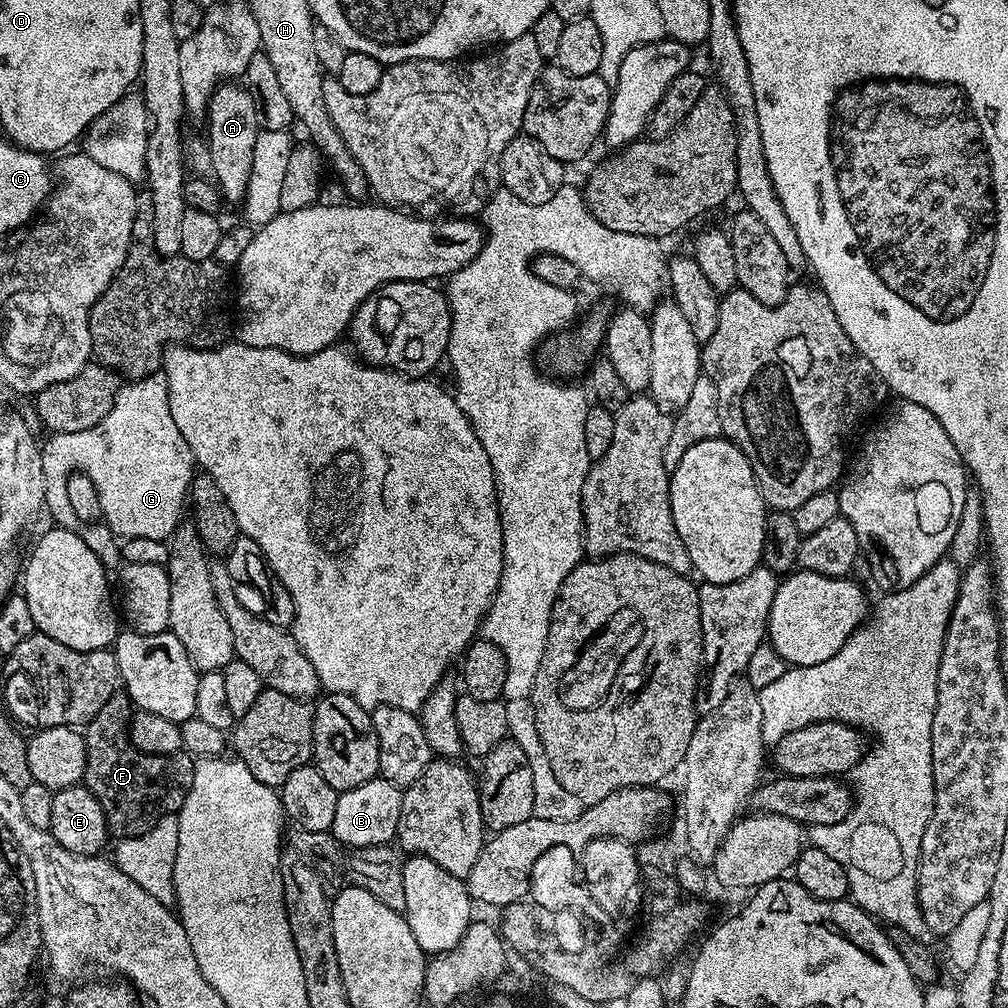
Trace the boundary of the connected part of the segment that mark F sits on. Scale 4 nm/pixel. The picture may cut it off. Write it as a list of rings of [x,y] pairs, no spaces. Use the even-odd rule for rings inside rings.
[[[117,694],[112,696],[110,702],[106,702],[106,706],[102,706],[102,710],[98,710],[98,714],[94,714],[94,718],[82,728],[86,746],[86,770],[82,783],[90,790],[90,794],[94,794],[94,798],[98,798],[106,814],[109,833],[116,838],[141,836],[155,828],[162,817],[179,813],[190,790],[190,782],[194,782],[196,769],[193,757],[183,751],[176,752],[173,756],[155,756],[136,749],[130,739],[133,711],[133,705],[127,695]]]

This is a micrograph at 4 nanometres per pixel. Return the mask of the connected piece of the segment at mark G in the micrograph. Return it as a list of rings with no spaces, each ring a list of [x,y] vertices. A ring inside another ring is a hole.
[[[152,373],[138,381],[131,381],[129,385],[121,385],[110,413],[98,425],[90,430],[53,433],[43,441],[40,452],[46,479],[44,505],[53,523],[65,525],[68,519],[68,480],[73,474],[83,474],[90,478],[98,492],[103,523],[106,522],[119,538],[144,537],[167,541],[181,523],[182,508],[184,506],[185,509],[191,491],[195,460],[186,438],[182,437],[181,430],[171,417],[168,379],[164,374]]]

